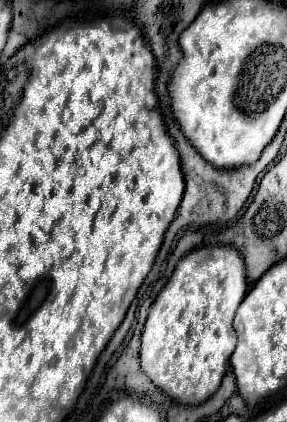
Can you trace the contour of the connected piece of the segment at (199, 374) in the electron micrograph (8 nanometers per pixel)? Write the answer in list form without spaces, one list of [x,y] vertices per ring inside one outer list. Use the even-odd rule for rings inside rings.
[[[204,246],[188,252],[148,312],[140,360],[144,374],[180,404],[202,404],[220,386],[236,346],[232,318],[248,292],[246,266],[232,246]]]

